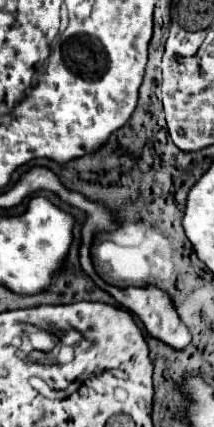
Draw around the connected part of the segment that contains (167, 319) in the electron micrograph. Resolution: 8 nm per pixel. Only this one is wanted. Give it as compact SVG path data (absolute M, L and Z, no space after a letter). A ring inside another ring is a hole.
M104 279L96 281L100 285L100 289L108 291L124 309L128 309L130 313L138 315L142 319L142 323L146 325L148 333L164 343L168 343L170 347L174 349L182 349L184 345L190 343L192 335L190 335L190 329L184 325L184 321L180 319L178 311L176 311L176 305L174 305L174 299L170 297L170 293L158 289L156 285L146 285L146 287L126 287L126 289L120 289L120 287L114 287L110 283L106 283Z

